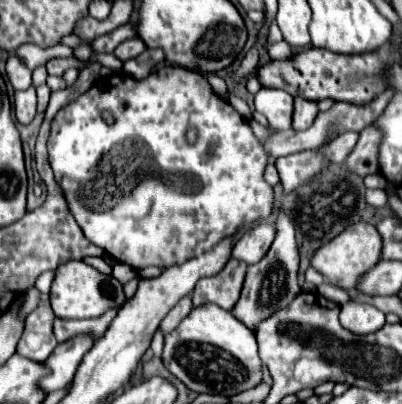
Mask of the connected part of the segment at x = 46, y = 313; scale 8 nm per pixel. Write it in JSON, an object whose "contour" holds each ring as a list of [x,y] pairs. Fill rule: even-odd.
{"contour":[[[42,294],[38,308],[26,318],[26,328],[18,342],[16,352],[28,356],[34,362],[44,362],[58,344],[52,332],[52,320],[54,312],[50,308],[50,300],[46,294]]]}

